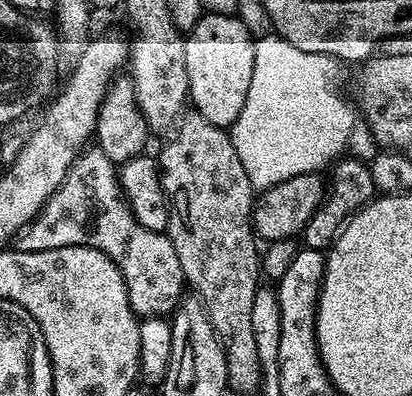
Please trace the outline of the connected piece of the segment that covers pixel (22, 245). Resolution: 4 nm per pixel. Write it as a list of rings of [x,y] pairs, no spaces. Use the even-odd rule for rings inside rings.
[[[99,158],[99,163],[90,163],[82,175],[71,174],[52,193],[52,197],[42,206],[42,212],[17,236],[16,247],[19,251],[43,251],[61,247],[91,247],[104,253],[122,270],[128,289],[130,308],[139,317],[166,317],[178,306],[184,295],[184,280],[180,269],[180,257],[176,257],[176,245],[172,245],[169,234],[144,229],[140,221],[126,204],[122,196],[122,184],[118,182],[119,168],[109,159]]]

